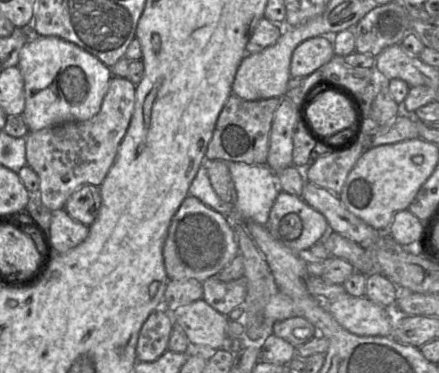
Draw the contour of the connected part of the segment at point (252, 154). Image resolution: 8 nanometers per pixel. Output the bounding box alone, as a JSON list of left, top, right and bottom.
[206,95,281,165]

